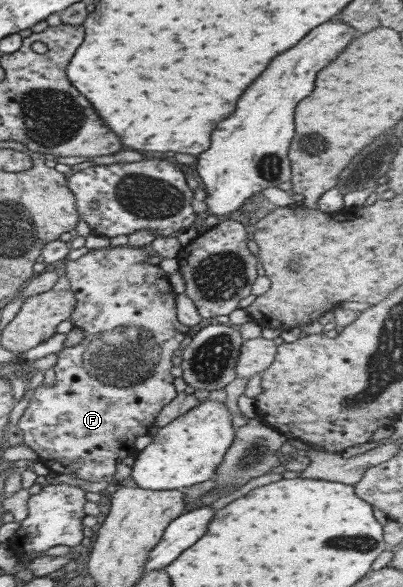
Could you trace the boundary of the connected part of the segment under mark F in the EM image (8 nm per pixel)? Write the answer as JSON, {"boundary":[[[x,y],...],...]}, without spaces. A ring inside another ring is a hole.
{"boundary":[[[128,244],[121,246],[107,246],[98,249],[91,249],[86,254],[76,260],[65,258],[64,275],[69,280],[69,289],[73,292],[75,306],[69,319],[73,327],[82,330],[84,338],[79,343],[73,343],[73,346],[65,346],[57,353],[54,371],[54,381],[51,385],[38,385],[28,401],[27,407],[17,421],[17,427],[23,433],[23,444],[31,448],[38,455],[38,459],[51,472],[58,475],[73,475],[85,481],[101,483],[101,481],[110,480],[115,473],[116,463],[120,463],[127,455],[131,455],[131,446],[136,437],[147,434],[147,430],[152,426],[159,410],[176,396],[173,388],[173,376],[169,372],[175,363],[173,351],[179,347],[179,342],[188,335],[190,327],[177,321],[175,308],[175,294],[167,280],[167,275],[159,268],[159,265],[151,265],[145,261],[147,256],[151,256],[143,248],[132,247]]]}

